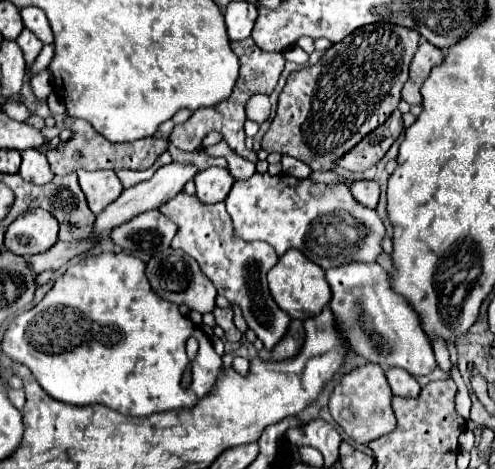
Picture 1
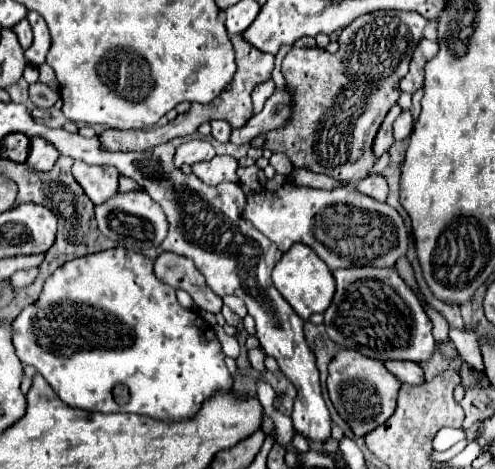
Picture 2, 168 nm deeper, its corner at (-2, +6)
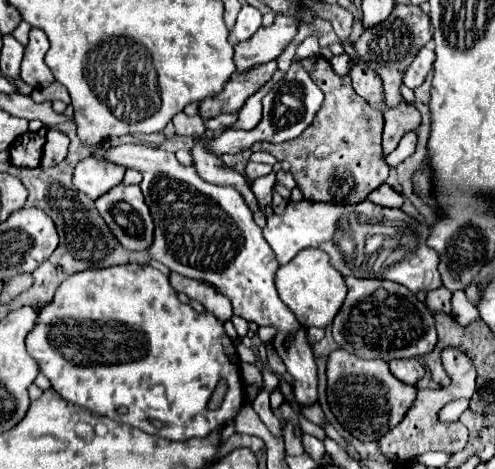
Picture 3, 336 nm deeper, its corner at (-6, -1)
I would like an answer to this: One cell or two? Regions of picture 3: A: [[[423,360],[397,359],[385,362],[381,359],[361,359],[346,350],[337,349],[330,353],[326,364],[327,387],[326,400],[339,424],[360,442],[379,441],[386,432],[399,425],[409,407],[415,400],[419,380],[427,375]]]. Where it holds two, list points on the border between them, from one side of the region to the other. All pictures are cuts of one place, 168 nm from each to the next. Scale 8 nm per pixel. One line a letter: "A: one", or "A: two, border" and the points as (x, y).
A: two, border (388, 363), (389, 370), (398, 379), (415, 387)

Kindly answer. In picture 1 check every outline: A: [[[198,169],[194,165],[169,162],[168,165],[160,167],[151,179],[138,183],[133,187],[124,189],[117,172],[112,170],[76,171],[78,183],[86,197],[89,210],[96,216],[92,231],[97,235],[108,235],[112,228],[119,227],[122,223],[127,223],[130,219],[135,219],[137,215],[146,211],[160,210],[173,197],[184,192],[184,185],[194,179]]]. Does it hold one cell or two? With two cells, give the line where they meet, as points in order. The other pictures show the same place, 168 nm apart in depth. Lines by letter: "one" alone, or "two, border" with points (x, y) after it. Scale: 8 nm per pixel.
A: two, border (124, 189), (117, 198), (105, 206), (96, 216)

